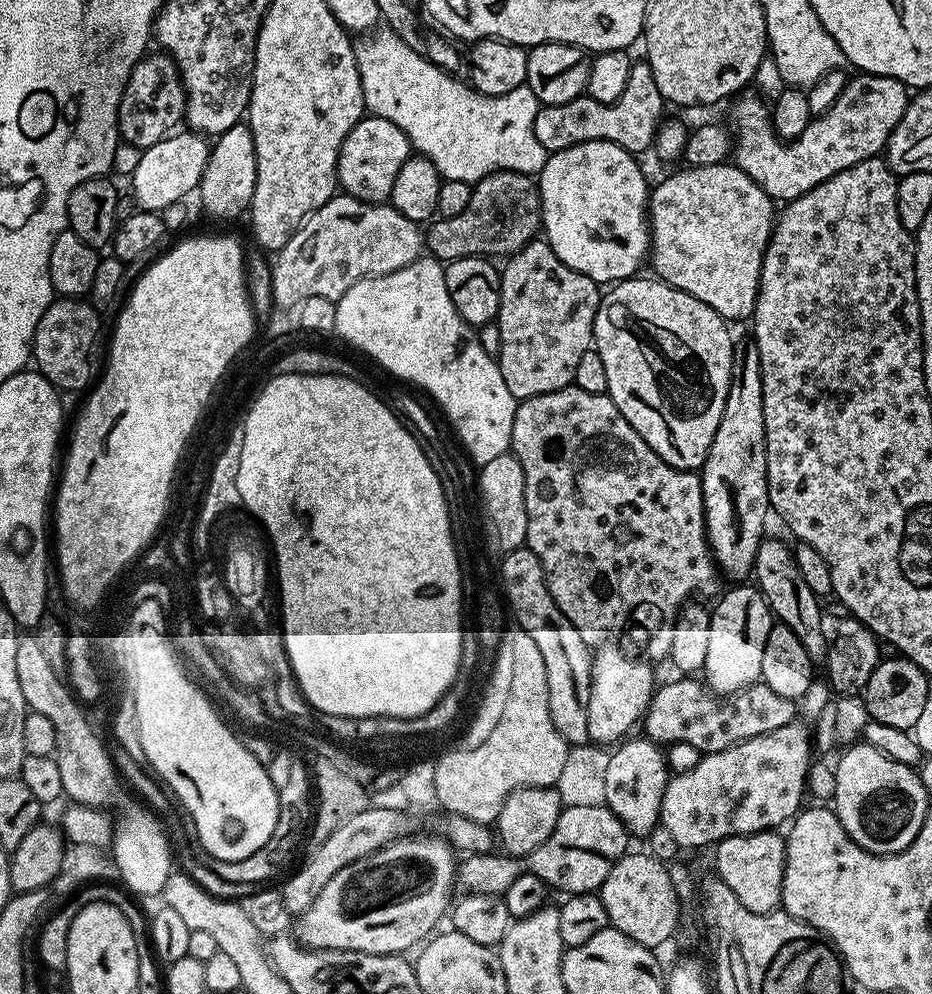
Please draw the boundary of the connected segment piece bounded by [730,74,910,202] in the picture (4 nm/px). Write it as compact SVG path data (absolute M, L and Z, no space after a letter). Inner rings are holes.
M853 75L849 79L846 90L838 94L838 102L834 102L830 110L826 110L821 116L811 120L806 130L802 130L802 134L796 140L785 142L772 128L769 105L759 95L748 95L741 95L735 101L737 104L732 108L730 128L734 133L734 163L751 180L758 182L758 186L762 186L764 193L771 196L776 202L797 200L799 196L806 194L814 186L826 182L826 178L858 162L868 160L872 156L880 156L887 149L890 134L894 126L898 126L898 118L902 118L910 99L909 89L901 80L896 80L892 76Z

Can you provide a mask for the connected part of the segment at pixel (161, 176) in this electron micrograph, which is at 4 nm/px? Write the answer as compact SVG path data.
M183 131L171 133L154 146L141 151L138 164L129 179L132 186L130 196L139 211L161 213L175 202L189 197L188 194L199 187L209 161L211 145L201 133Z

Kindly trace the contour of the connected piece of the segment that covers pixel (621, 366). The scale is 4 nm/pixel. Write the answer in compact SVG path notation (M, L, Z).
M659 278L640 279L621 280L611 285L600 297L600 305L594 318L592 339L598 358L602 358L602 366L606 366L606 382L608 383L606 395L614 402L614 406L618 406L618 410L626 418L626 422L630 422L630 426L634 426L634 430L638 430L638 434L642 434L642 438L648 443L650 450L654 450L654 454L658 454L667 464L680 469L681 472L700 470L703 469L706 458L710 454L710 442L714 442L714 434L718 434L718 422L722 422L722 410L726 406L726 394L732 377L734 341L732 341L731 334L728 333L729 325L723 316L718 315L710 306L706 306L706 302L698 302L698 298L664 283Z

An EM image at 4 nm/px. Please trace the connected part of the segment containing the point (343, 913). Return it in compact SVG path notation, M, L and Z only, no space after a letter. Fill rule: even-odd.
M409 834L403 840L395 840L374 854L338 870L338 874L334 874L334 878L322 886L322 894L314 898L306 911L299 913L297 920L300 921L296 924L295 932L299 943L309 950L325 948L395 956L407 953L407 948L414 947L416 943L415 948L427 941L439 920L449 911L453 899L452 888L454 892L458 880L457 853L447 840L436 836Z

